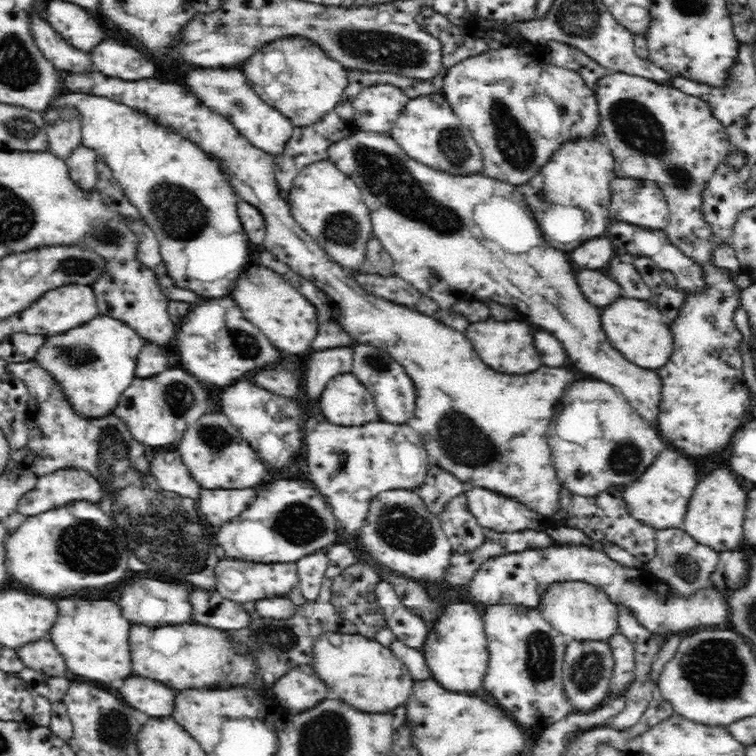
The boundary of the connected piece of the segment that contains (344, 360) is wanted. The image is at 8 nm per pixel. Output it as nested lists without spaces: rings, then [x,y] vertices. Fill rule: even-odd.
[[[327,348],[312,352],[306,364],[304,396],[320,398],[326,385],[338,374],[352,373],[354,352],[351,348]]]

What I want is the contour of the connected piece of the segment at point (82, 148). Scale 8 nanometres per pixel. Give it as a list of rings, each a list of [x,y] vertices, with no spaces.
[[[80,142],[65,158],[65,161],[73,180],[76,180],[78,184],[85,188],[96,185],[98,178],[97,164],[101,159],[94,148]]]

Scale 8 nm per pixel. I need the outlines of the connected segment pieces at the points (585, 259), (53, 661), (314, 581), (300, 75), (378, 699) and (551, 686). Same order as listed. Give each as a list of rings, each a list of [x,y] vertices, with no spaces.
[[[606,236],[589,239],[588,242],[584,242],[582,246],[578,246],[576,250],[570,252],[572,262],[588,270],[600,270],[600,268],[608,266],[613,257],[614,248]]]
[[[40,640],[38,644],[28,644],[26,648],[16,650],[22,658],[22,662],[38,672],[44,672],[46,676],[66,676],[68,666],[62,654],[56,650],[56,646],[50,640]]]
[[[319,551],[303,556],[296,563],[300,579],[298,588],[304,598],[309,601],[318,600],[326,566],[328,566],[328,558],[322,551]]]
[[[288,39],[280,42],[282,44],[276,42],[276,44],[270,44],[270,48],[261,48],[250,59],[250,64],[244,66],[244,74],[252,82],[252,88],[257,92],[257,95],[266,104],[290,119],[293,127],[318,125],[338,106],[342,92],[346,90],[346,86],[349,86],[348,72],[346,72],[348,69],[342,64],[338,64],[336,60],[332,60],[320,48],[314,48],[314,43],[306,42],[306,39]]]
[[[326,634],[317,640],[314,668],[330,688],[330,698],[340,698],[363,712],[389,712],[404,705],[412,694],[415,678],[403,660],[388,647],[360,634]]]
[[[488,604],[482,614],[490,662],[482,680],[484,692],[510,710],[512,716],[539,734],[551,724],[577,713],[570,703],[563,672],[566,654],[564,634],[558,632],[542,616],[538,607],[523,604]]]

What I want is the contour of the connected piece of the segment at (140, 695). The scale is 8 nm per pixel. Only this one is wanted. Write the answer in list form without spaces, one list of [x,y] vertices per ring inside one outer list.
[[[130,678],[126,680],[126,688],[120,690],[122,698],[148,716],[170,716],[174,712],[176,692],[166,688],[160,682],[148,678]]]

